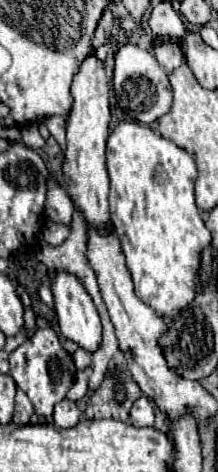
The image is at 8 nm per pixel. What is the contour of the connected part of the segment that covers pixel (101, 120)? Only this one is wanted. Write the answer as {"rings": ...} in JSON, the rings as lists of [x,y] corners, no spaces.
{"rings":[[[95,50],[81,62],[81,68],[73,76],[71,84],[73,108],[67,116],[67,154],[65,154],[65,184],[67,194],[77,208],[83,210],[83,218],[89,226],[109,224],[109,176],[105,166],[105,144],[109,138],[109,86],[103,62],[95,56]]]}

